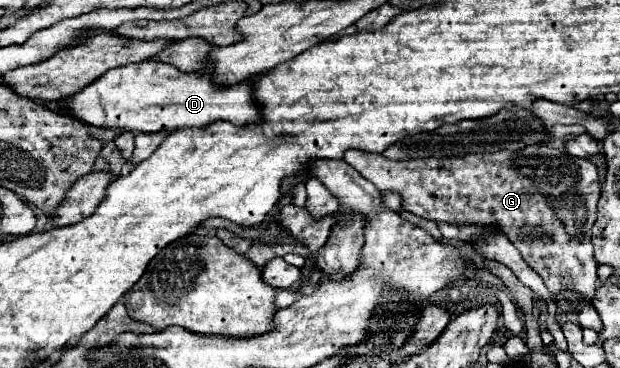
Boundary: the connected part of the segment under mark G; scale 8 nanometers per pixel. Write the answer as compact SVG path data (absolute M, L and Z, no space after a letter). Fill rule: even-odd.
M538 144L538 154L534 154L534 146L530 148L524 148L522 152L484 152L484 154L464 154L464 156L450 156L450 158L422 158L422 160L408 160L408 162L396 162L396 160L388 160L386 156L382 154L368 154L368 152L360 152L360 150L348 150L344 160L354 168L358 170L366 180L370 180L378 190L396 190L402 194L404 202L402 202L402 208L416 214L416 216L422 216L426 220L434 220L434 222L448 222L448 224L478 224L478 226L492 226L492 224L498 224L498 228L502 230L502 234L506 234L506 238L515 244L524 262L536 272L542 276L546 288L554 294L558 295L566 286L574 288L576 292L592 298L596 294L596 280L598 280L598 262L594 260L592 256L592 244L590 244L590 232L592 232L592 226L594 226L594 220L596 220L596 204L598 204L598 198L600 198L600 178L598 178L598 170L596 166L590 162L590 160L582 160L582 158L574 158L562 150L544 150L544 148L552 148L552 146L546 146L546 144ZM530 228L542 228L542 232L546 232L546 236L550 236L554 240L554 244L542 244L536 242L536 240L530 240L535 243L525 243L528 240L518 240L518 230L520 232L530 232Z

